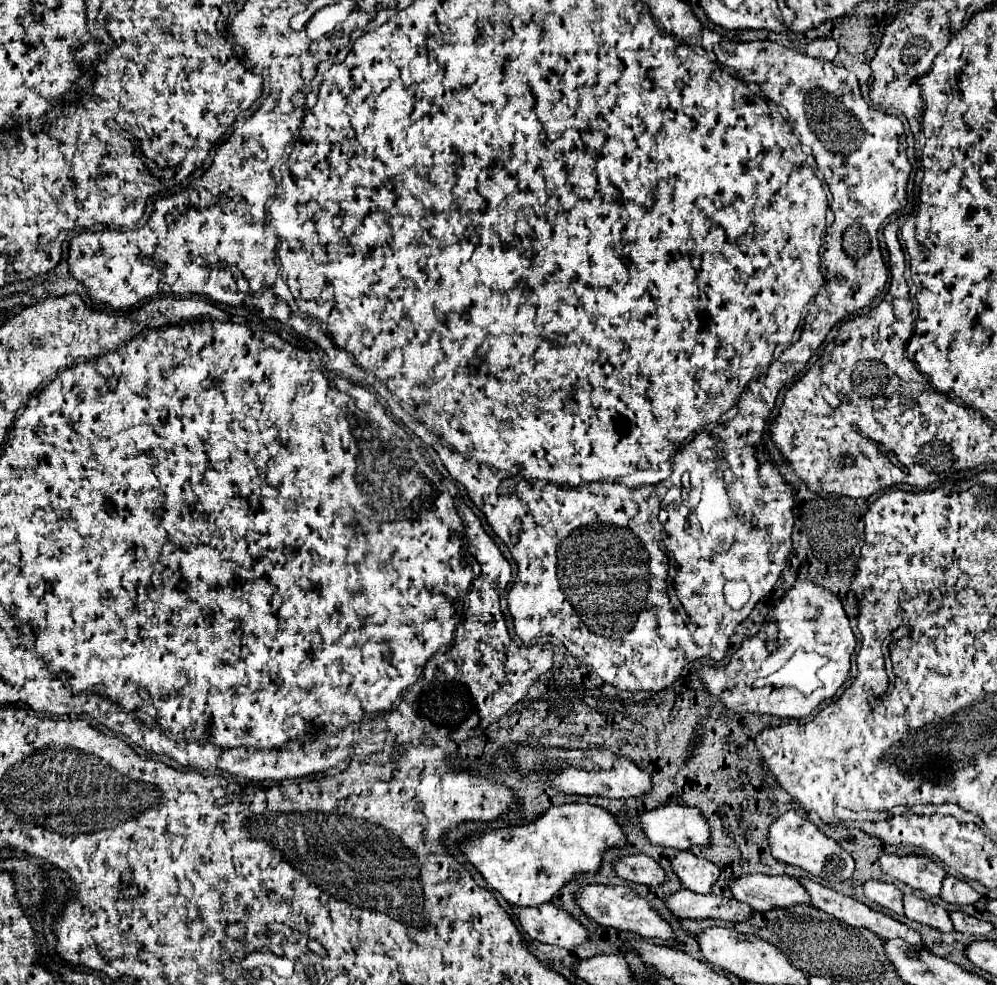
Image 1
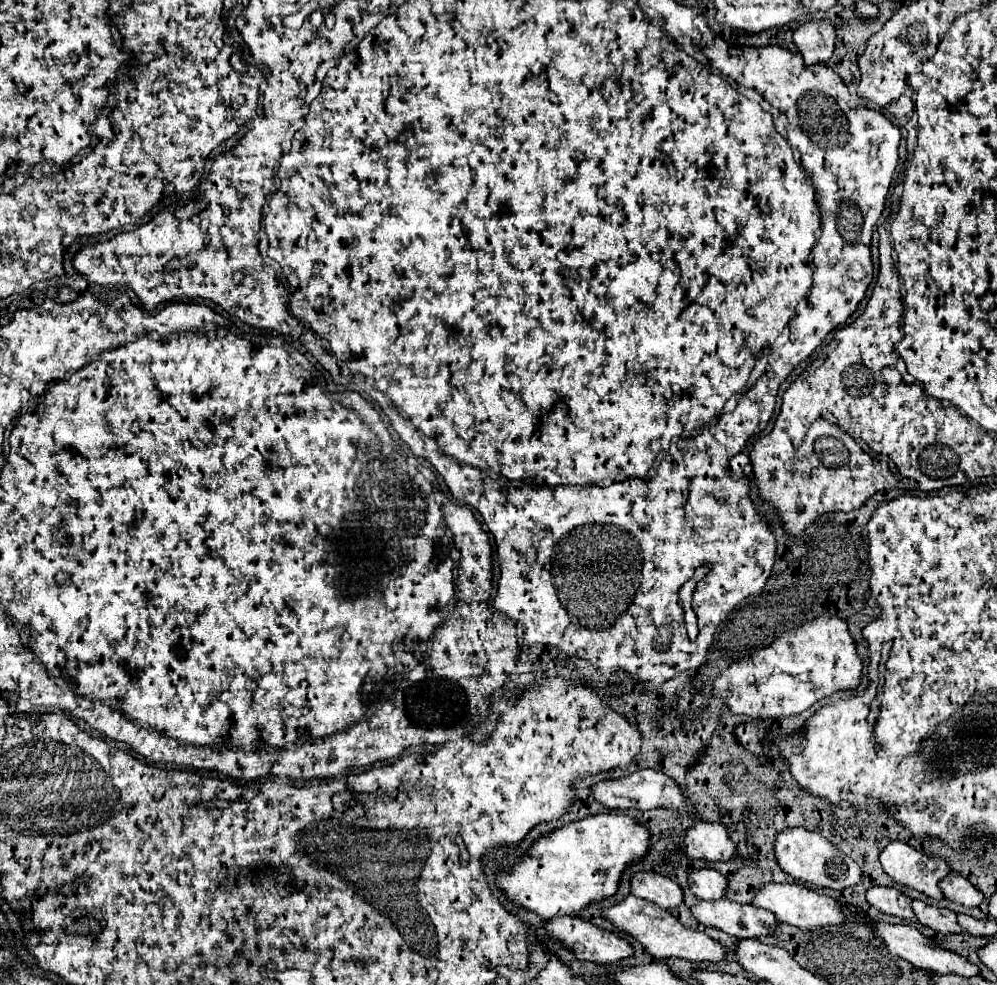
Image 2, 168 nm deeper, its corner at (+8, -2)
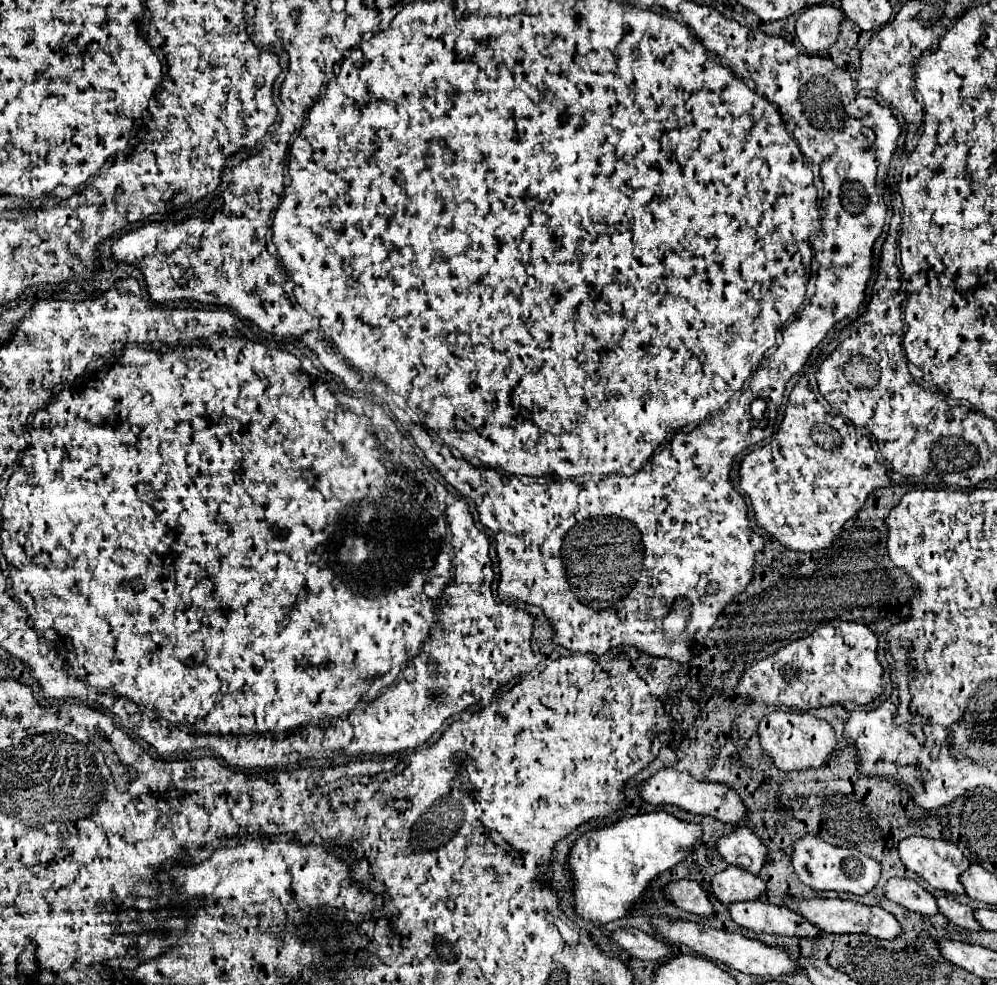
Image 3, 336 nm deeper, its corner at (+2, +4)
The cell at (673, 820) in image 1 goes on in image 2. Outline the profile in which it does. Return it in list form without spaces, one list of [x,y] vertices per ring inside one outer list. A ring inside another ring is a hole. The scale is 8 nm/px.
[[[697,821],[685,833],[685,849],[691,859],[705,861],[729,861],[737,857],[737,847],[729,837],[729,831],[723,823],[705,823]]]

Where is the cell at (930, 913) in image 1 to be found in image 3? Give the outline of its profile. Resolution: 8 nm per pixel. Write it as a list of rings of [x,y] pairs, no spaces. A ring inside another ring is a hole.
[[[937,895],[935,901],[937,901],[937,907],[939,907],[939,913],[943,913],[953,925],[963,927],[963,929],[973,929],[973,931],[981,929],[979,923],[975,921],[975,917],[973,917],[973,907],[961,905],[955,899],[941,897],[941,895]]]

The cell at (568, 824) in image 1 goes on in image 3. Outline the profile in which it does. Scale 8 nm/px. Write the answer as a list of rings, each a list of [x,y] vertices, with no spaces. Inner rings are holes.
[[[653,811],[653,813],[641,813],[641,815],[625,815],[621,821],[605,827],[589,829],[585,835],[581,835],[575,845],[569,851],[567,867],[571,871],[573,879],[573,911],[583,921],[603,925],[609,921],[615,921],[623,917],[629,907],[639,901],[639,897],[645,893],[649,883],[663,871],[671,869],[675,863],[683,861],[687,853],[693,849],[693,845],[699,841],[701,829],[699,825],[679,821],[667,811]]]

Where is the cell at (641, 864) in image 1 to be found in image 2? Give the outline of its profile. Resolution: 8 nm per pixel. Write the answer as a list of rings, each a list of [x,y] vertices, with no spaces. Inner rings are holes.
[[[655,871],[635,873],[633,881],[631,881],[631,893],[637,897],[643,897],[663,909],[675,909],[683,901],[681,887],[675,881],[663,877]]]

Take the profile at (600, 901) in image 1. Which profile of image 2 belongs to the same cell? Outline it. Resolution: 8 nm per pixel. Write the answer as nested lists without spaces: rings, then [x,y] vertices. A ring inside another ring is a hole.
[[[629,895],[625,901],[617,903],[615,907],[603,909],[605,917],[617,925],[619,929],[623,929],[625,933],[629,933],[631,937],[635,937],[637,941],[641,941],[641,945],[655,957],[655,959],[667,959],[667,957],[679,957],[679,959],[687,959],[693,963],[719,963],[727,959],[727,949],[717,943],[715,939],[711,939],[705,933],[693,931],[683,927],[677,917],[673,917],[669,911],[657,907],[651,901],[645,901],[641,897]]]

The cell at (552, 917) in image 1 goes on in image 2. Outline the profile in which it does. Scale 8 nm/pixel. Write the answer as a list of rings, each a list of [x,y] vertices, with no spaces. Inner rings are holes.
[[[579,917],[551,919],[545,923],[545,929],[551,937],[557,937],[561,943],[565,943],[581,961],[611,965],[633,955],[633,947],[627,939],[613,931],[599,929]]]

